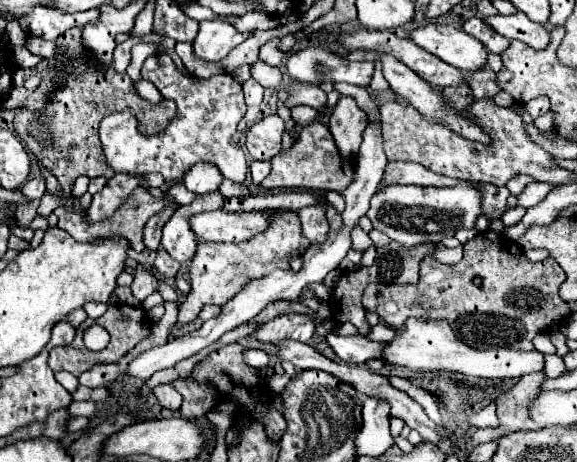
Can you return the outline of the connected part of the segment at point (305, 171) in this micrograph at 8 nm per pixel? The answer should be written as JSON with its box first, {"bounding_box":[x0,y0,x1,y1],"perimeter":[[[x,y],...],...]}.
{"bounding_box":[261,120,357,192],"perimeter":[[[315,120],[307,126],[303,126],[297,142],[289,152],[281,152],[271,160],[271,174],[261,182],[265,190],[273,188],[307,188],[317,192],[343,192],[355,178],[355,164],[357,156],[341,156],[341,152],[335,146],[335,140],[329,132],[329,126]]]}

